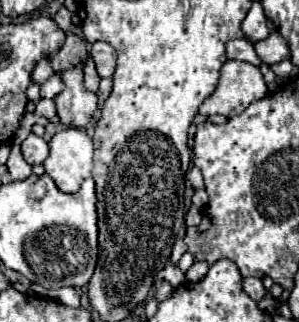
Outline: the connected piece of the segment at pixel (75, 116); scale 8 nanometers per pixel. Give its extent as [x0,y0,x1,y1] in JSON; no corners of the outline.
[54,67,98,127]

